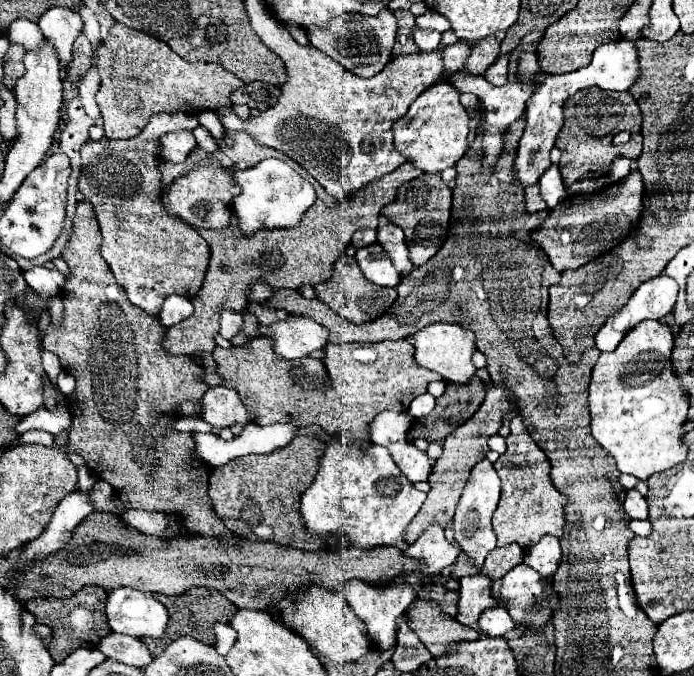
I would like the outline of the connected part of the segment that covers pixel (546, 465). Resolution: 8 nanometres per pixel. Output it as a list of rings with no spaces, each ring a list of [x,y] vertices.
[[[521,415],[513,417],[511,421],[511,435],[507,437],[507,451],[495,461],[495,471],[503,483],[501,489],[501,501],[499,507],[493,513],[493,531],[497,533],[497,547],[503,547],[505,543],[517,543],[523,549],[533,547],[539,543],[541,537],[545,535],[553,535],[557,539],[563,537],[563,527],[565,527],[565,513],[563,507],[567,505],[567,499],[563,493],[559,493],[551,481],[551,463],[547,459],[547,455],[543,453],[543,449],[531,439],[531,435],[527,433],[527,427],[523,425]]]

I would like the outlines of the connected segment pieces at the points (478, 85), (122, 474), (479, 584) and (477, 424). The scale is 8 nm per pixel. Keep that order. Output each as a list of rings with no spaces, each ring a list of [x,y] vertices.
[[[457,73],[457,75],[449,77],[449,79],[453,79],[453,85],[457,87],[459,93],[473,93],[483,103],[483,115],[485,115],[485,119],[483,119],[483,123],[481,123],[481,119],[471,119],[471,129],[483,133],[483,141],[481,141],[481,145],[483,145],[483,149],[481,149],[483,165],[487,169],[493,169],[493,165],[497,163],[497,159],[499,159],[499,155],[501,155],[501,151],[505,147],[503,135],[509,131],[511,123],[515,123],[517,119],[523,117],[525,103],[531,97],[535,85],[533,83],[523,83],[523,81],[511,81],[511,83],[501,85],[501,87],[495,87],[489,81],[485,81],[483,75],[463,75],[463,73]]]
[[[87,199],[77,203],[73,233],[61,257],[69,267],[69,277],[63,287],[63,321],[61,327],[55,327],[53,323],[47,325],[43,349],[55,353],[63,371],[77,379],[75,391],[67,397],[73,417],[69,447],[85,459],[97,479],[107,481],[119,495],[125,495],[131,509],[179,513],[193,535],[233,539],[235,535],[225,531],[225,525],[217,519],[213,505],[209,503],[209,467],[199,459],[193,459],[191,435],[171,429],[171,423],[177,419],[177,405],[185,399],[201,401],[207,391],[201,383],[197,383],[197,371],[201,371],[201,367],[193,359],[165,355],[165,351],[161,351],[161,335],[165,335],[165,327],[157,321],[157,317],[147,315],[129,303],[125,289],[115,283],[113,273],[101,257],[101,231],[93,205]]]
[[[487,575],[461,577],[459,583],[461,583],[461,591],[459,591],[461,599],[459,599],[457,621],[461,625],[473,627],[485,609],[501,605],[491,593],[493,581]]]
[[[497,385],[487,387],[485,403],[479,407],[477,415],[473,415],[473,419],[469,419],[469,423],[463,423],[461,427],[457,427],[457,431],[453,431],[453,435],[449,435],[449,439],[445,439],[443,455],[441,455],[441,459],[435,461],[435,471],[429,477],[431,491],[427,493],[427,501],[423,503],[421,511],[413,517],[407,531],[403,533],[405,543],[413,545],[429,525],[447,527],[453,521],[455,505],[457,505],[457,499],[459,499],[465,483],[467,483],[467,477],[469,477],[471,469],[485,457],[485,453],[489,449],[487,439],[499,431],[497,427],[501,427],[503,415],[513,409],[513,403],[507,395],[509,395],[509,391],[505,391],[505,387],[497,387]]]

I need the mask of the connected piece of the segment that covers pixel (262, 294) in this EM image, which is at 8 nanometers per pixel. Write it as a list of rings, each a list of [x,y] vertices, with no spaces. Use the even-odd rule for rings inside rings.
[[[257,281],[253,283],[251,291],[249,291],[249,301],[255,301],[255,303],[263,303],[263,301],[269,301],[273,297],[275,289],[263,281]]]

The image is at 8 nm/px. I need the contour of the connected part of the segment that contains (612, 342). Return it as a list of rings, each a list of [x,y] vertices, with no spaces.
[[[603,325],[595,333],[595,345],[597,345],[597,349],[599,351],[615,351],[627,331],[629,331],[629,327],[605,327]]]

